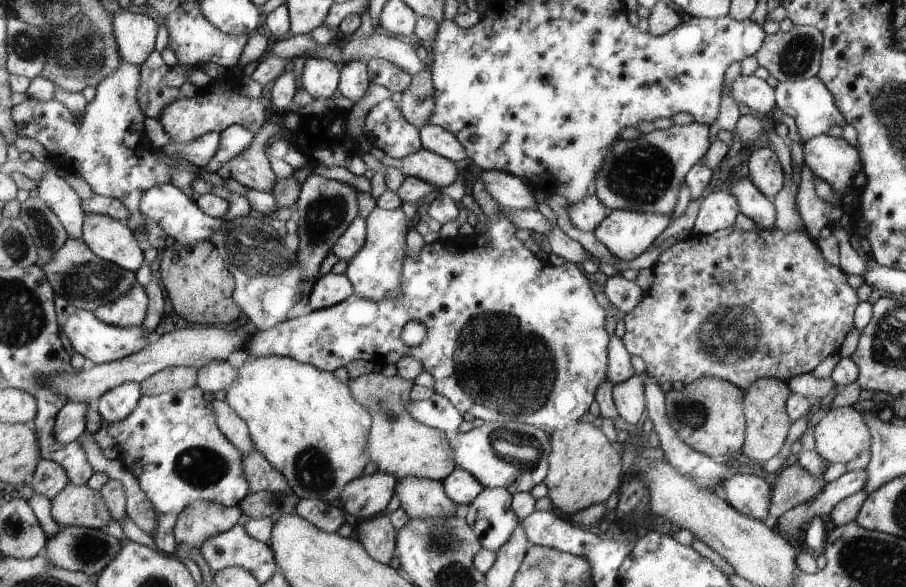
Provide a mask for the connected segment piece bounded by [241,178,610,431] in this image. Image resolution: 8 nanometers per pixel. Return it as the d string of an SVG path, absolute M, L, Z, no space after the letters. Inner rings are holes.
M481 178L474 182L472 196L481 206L488 220L490 220L488 230L481 234L471 232L468 236L460 235L425 244L422 250L420 250L418 260L414 260L414 258L408 255L403 260L403 289L396 299L376 301L364 299L353 294L352 298L347 298L346 301L342 301L339 305L312 311L312 314L304 315L302 318L288 319L286 322L281 322L266 330L258 330L248 321L243 328L250 335L247 336L248 339L245 340L245 345L241 350L246 352L250 357L290 357L296 359L298 362L318 367L320 370L332 372L336 368L350 364L352 361L365 360L383 367L387 364L396 364L403 356L410 355L419 359L423 363L425 370L432 374L435 382L434 392L448 398L462 414L470 414L474 418L482 418L484 422L505 423L516 421L539 426L540 428L544 428L544 430L550 431L563 429L575 423L588 412L588 408L590 408L590 404L594 400L596 388L599 388L603 384L604 378L607 377L608 362L610 361L608 347L610 345L608 344L608 332L604 328L606 326L604 308L596 302L588 278L578 270L576 263L567 261L562 266L555 267L548 261L539 260L534 253L524 247L523 241L517 236L518 228L501 212L502 206L498 205L492 196L486 192L485 182ZM410 320L424 324L427 330L422 342L417 346L407 346L400 337L402 328Z

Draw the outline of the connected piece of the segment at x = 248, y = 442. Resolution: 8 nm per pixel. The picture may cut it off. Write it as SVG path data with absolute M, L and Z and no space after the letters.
M218 399L213 400L219 429L224 436L245 455L255 448L252 442L247 424L234 412L234 409L226 402Z

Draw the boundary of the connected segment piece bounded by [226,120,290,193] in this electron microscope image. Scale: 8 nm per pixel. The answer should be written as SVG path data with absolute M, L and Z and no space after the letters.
M277 120L268 121L262 130L255 134L253 143L246 149L246 152L236 155L226 164L231 170L230 178L240 182L249 189L270 193L274 189L278 176L271 166L270 158L265 153L264 144L271 136L287 131L289 125L280 123Z

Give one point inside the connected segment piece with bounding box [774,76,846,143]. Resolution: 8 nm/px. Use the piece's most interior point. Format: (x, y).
(811, 104)

